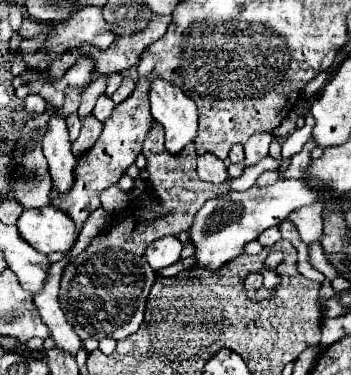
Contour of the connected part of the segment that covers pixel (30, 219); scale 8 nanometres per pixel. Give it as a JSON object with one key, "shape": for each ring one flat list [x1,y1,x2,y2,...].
{"shape":[[46,205,42,209,26,209,20,215,16,227,22,239,26,239,26,243,40,253,64,253,78,239,78,231,72,219,68,219,68,215,54,205]]}

